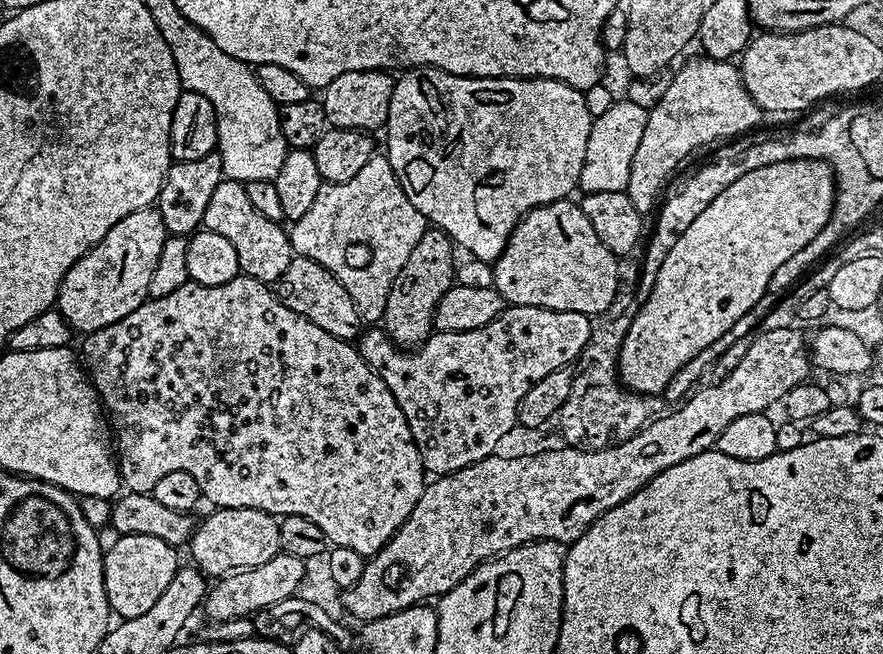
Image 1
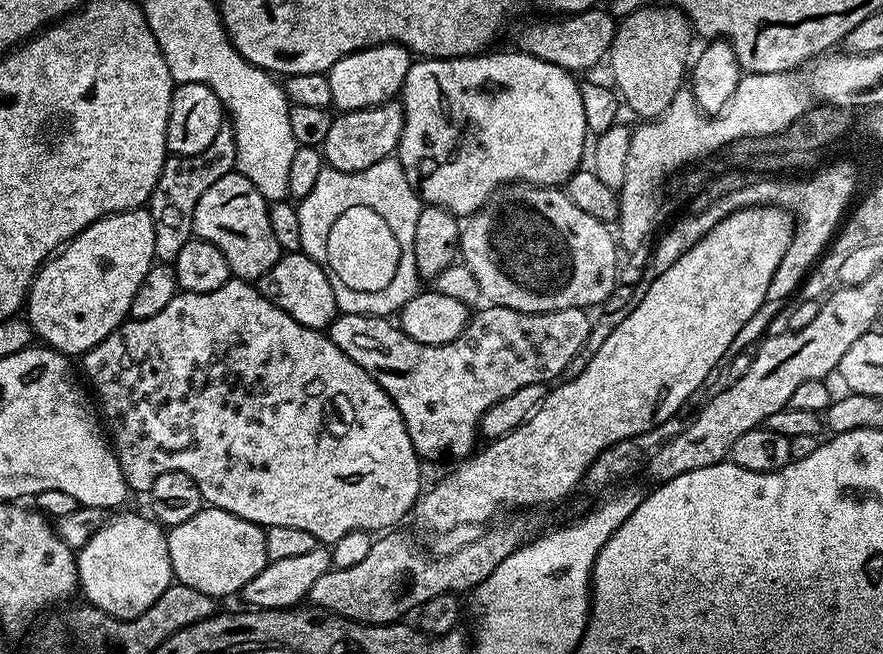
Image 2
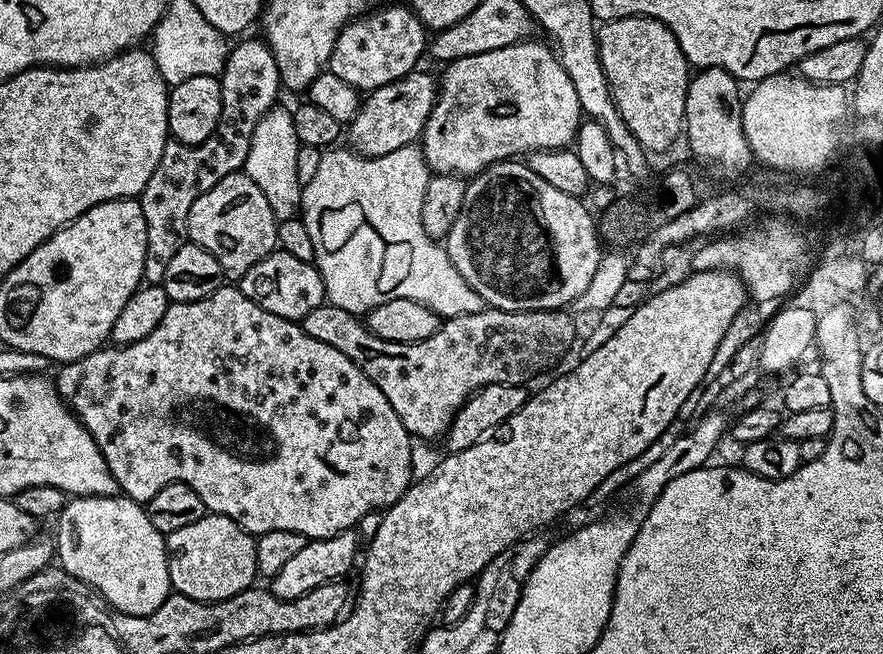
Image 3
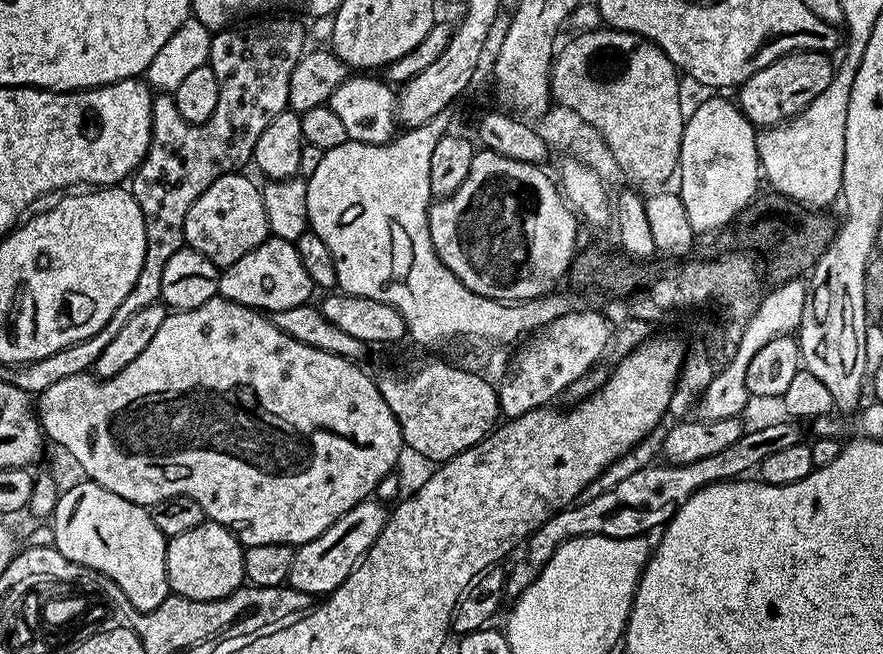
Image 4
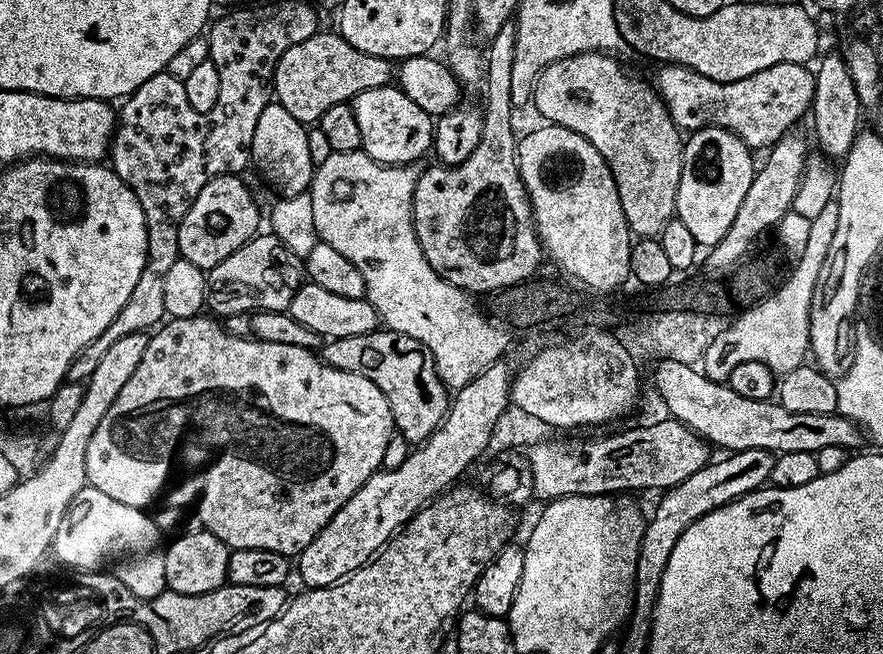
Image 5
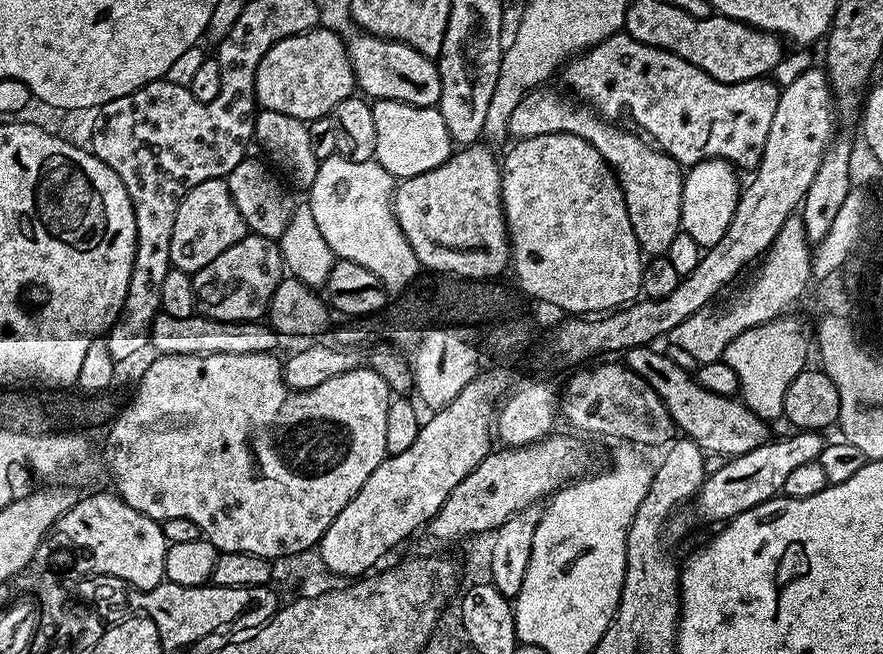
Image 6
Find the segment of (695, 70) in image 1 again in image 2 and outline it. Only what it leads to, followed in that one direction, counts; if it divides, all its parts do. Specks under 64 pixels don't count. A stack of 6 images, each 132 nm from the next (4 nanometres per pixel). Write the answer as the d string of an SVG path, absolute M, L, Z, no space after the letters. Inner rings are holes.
M750 72L741 75L730 102L726 102L724 111L719 114L704 112L696 104L691 91L681 90L678 94L674 94L674 102L670 102L670 106L666 106L666 110L662 110L660 116L656 116L652 120L644 120L637 123L640 125L635 125L632 128L630 150L626 154L626 182L618 189L620 214L614 221L614 235L619 247L625 253L629 254L641 248L645 243L644 239L651 234L652 227L656 224L656 215L660 212L660 187L667 182L668 176L695 165L713 152L718 151L719 148L734 142L735 139L743 136L778 134L780 131L786 130L810 107L809 93L806 88L806 93L804 93L803 86L794 77L795 75L786 72L775 72L774 74Z

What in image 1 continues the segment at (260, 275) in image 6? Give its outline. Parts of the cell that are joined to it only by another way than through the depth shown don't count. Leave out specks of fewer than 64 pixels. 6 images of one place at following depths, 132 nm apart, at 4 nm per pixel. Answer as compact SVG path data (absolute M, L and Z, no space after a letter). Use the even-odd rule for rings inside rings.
M293 255L290 266L286 266L286 274L276 281L274 291L285 306L294 310L294 314L314 322L314 326L326 330L326 334L334 334L334 338L352 342L362 331L362 321L354 306L354 298L350 298L346 286L342 286L342 282L338 282L328 268L310 258Z

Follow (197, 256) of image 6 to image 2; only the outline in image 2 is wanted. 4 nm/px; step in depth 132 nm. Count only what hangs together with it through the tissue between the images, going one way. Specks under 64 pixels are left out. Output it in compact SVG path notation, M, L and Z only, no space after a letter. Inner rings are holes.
M235 170L218 178L218 182L214 182L214 186L210 186L210 190L198 198L198 206L194 206L193 233L222 250L228 271L237 280L259 281L270 270L270 266L280 260L282 249L270 226L268 206L269 201L265 200L260 188L254 186L254 182L242 172Z

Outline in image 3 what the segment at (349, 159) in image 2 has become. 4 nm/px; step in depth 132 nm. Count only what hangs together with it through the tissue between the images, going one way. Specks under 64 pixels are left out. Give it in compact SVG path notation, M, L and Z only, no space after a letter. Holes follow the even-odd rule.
M413 70L401 80L390 82L367 93L360 101L360 109L346 125L347 147L360 156L394 154L394 150L415 145L424 134L430 110L436 104L437 77L428 72Z

